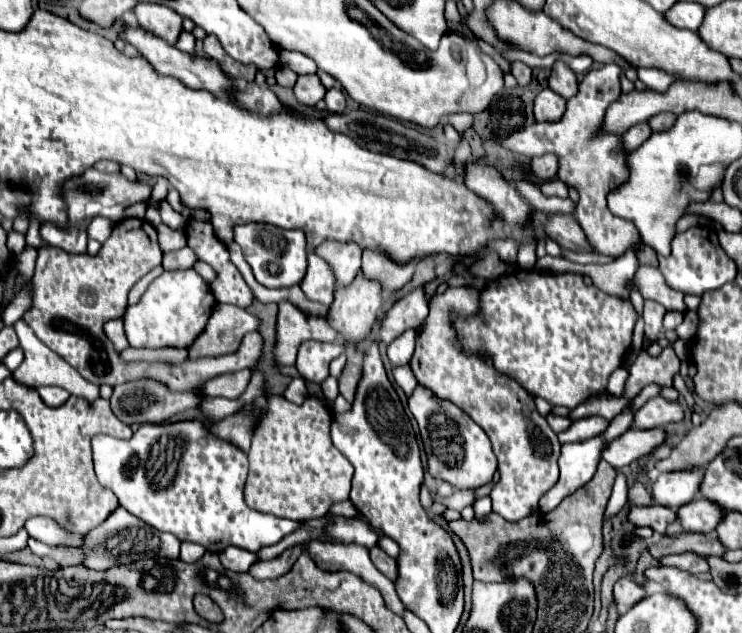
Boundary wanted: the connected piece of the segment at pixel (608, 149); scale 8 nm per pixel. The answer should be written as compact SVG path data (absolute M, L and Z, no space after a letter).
M603 65L593 67L585 79L579 83L579 91L573 95L573 99L567 101L567 111L559 121L543 121L533 123L521 131L515 131L511 137L499 141L503 147L515 151L523 159L541 157L545 153L553 153L559 159L559 171L557 177L577 187L579 191L579 203L577 203L577 221L585 231L587 241L593 247L593 253L607 255L607 257L621 257L625 251L633 249L637 243L641 243L641 237L637 229L623 221L621 217L615 217L607 207L607 195L613 187L621 187L629 179L627 169L627 151L623 149L623 137L615 133L603 131L603 117L611 101L615 101L621 95L619 75L623 71L617 65Z

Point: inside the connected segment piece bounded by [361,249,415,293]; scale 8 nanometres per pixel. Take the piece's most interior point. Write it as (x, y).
(377, 264)

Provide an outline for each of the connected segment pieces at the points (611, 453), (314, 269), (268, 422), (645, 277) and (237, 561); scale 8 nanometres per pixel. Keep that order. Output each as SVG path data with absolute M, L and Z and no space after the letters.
M629 429L621 437L609 441L601 451L601 457L615 469L627 467L643 455L649 455L665 439L665 429Z
M309 251L309 267L307 275L301 281L301 289L309 301L323 303L325 307L331 307L333 303L333 293L335 293L335 277L333 271L329 269L329 263L317 253Z
M281 395L269 397L269 413L257 425L249 449L245 503L251 509L275 517L309 521L323 517L333 503L349 499L353 465L331 443L331 417L331 409L319 397L305 397L301 405Z
M641 265L637 269L637 273L633 275L631 283L629 283L629 291L637 289L643 299L651 299L661 303L665 309L677 309L677 311L685 311L685 303L683 303L683 293L671 289L663 275L647 265Z
M227 547L221 553L221 563L223 567L233 569L233 571L247 571L249 565L257 563L257 553L241 549L241 547Z

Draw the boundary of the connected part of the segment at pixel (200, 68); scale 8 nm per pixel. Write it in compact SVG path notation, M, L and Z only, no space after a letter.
M125 25L123 29L123 37L127 43L131 43L139 53L141 57L145 57L151 67L159 73L159 75L167 75L167 77L175 77L179 79L181 83L185 83L187 87L191 89L207 89L211 93L227 93L235 83L219 69L217 61L213 59L203 59L203 57L193 57L193 55L187 55L183 51L179 51L177 47L171 47L169 43L161 41L161 37L141 29L141 27L131 27L131 25Z

